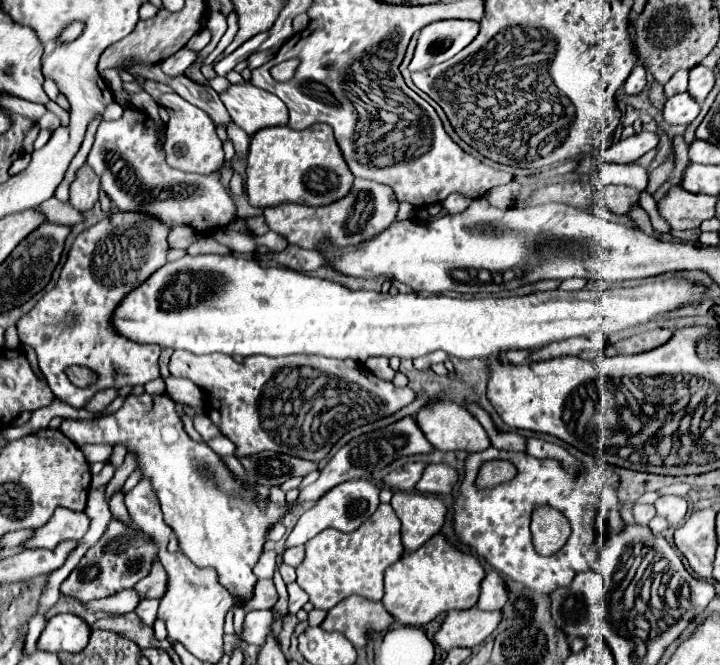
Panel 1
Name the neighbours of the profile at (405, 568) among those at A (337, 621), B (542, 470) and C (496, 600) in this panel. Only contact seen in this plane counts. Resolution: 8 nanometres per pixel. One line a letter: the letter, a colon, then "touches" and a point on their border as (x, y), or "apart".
A: touches (387, 611)
B: touches (478, 558)
C: touches (479, 587)

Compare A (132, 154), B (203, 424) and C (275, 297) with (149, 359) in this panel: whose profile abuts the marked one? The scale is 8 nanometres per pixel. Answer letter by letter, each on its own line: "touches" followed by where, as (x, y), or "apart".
A: touches (148, 215)
B: apart
C: touches (121, 301)

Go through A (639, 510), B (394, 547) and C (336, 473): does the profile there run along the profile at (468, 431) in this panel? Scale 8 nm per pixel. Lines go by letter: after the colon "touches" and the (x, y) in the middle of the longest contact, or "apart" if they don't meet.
A: apart
B: apart
C: touches (423, 433)

